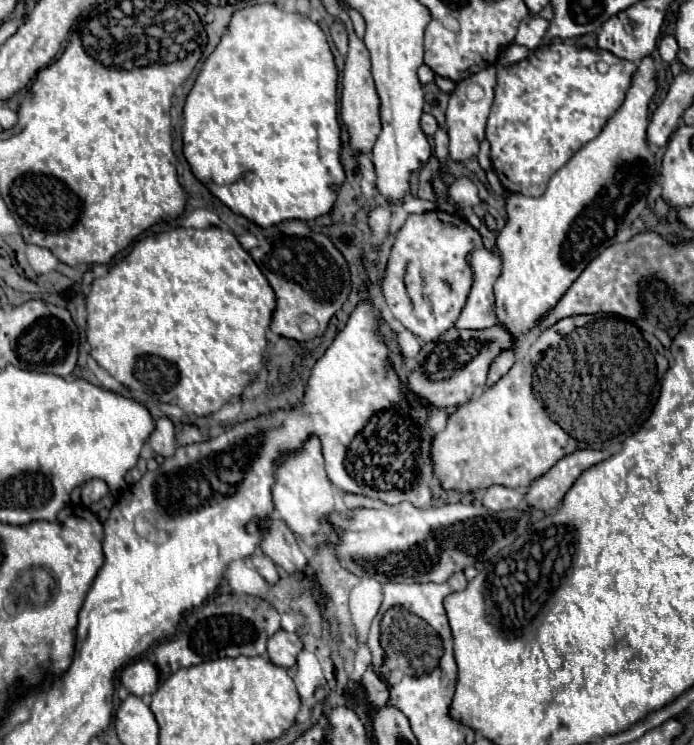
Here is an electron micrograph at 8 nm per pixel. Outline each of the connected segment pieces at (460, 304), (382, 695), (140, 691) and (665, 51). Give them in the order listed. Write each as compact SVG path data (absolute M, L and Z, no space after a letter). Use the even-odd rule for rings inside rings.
M438 210L410 214L396 234L382 280L382 292L392 314L422 342L440 338L460 316L472 286L472 272L466 264L466 256L474 248L482 248L480 234L460 216ZM404 286L412 304L404 304Z
M368 666L366 674L362 676L362 684L366 686L368 700L374 704L374 708L382 708L382 704L388 702L388 684L374 672L374 666Z
M138 660L122 672L122 684L136 696L152 694L158 688L158 680L158 668L150 660Z
M664 36L658 44L658 52L664 62L672 62L678 54L678 42L674 40L674 36Z

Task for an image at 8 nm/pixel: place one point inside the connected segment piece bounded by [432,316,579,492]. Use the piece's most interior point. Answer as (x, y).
(506, 437)

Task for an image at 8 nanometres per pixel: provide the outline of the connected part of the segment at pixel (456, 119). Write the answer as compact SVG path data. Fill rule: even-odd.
M490 66L466 80L458 82L456 90L450 94L450 102L448 102L448 110L446 110L446 126L448 126L448 136L450 136L450 158L454 162L468 160L478 152L480 140L484 140L484 128L486 128L486 120L488 120L490 106L494 100L494 86L496 86L496 68ZM470 84L478 84L480 88L484 88L484 94L480 100L468 98L466 90Z

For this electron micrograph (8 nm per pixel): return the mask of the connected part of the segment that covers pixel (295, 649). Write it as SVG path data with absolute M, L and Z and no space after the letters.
M278 630L268 640L268 656L274 664L278 664L282 668L294 666L300 650L302 650L302 640L296 634L290 634L286 630Z

